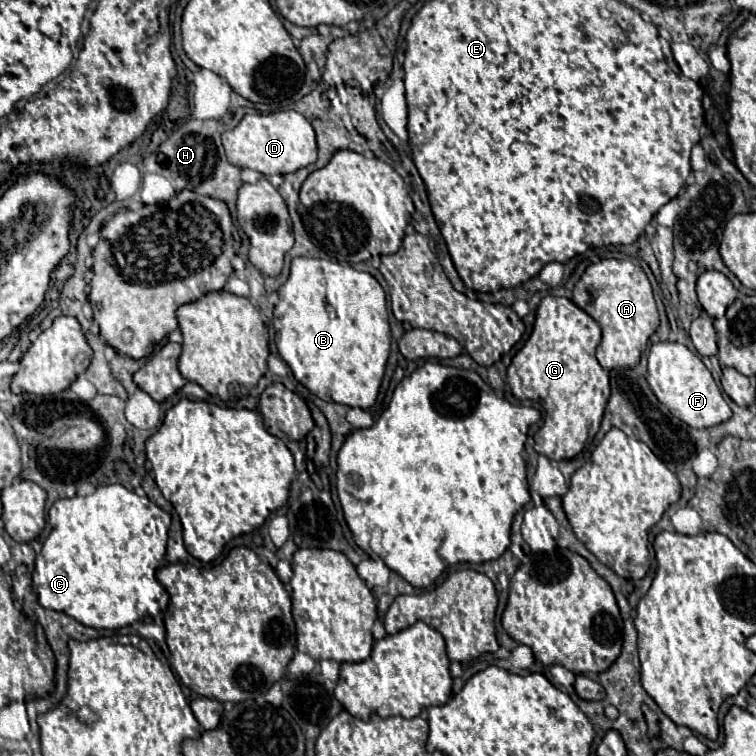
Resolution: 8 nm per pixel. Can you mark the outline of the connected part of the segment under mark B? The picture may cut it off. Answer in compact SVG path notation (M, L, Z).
M294 257L290 265L288 281L278 289L280 301L274 309L276 347L280 357L290 365L296 381L300 381L314 395L324 401L370 409L376 401L380 381L384 377L386 359L392 341L388 325L386 295L380 283L364 271L356 271L347 263L333 259L308 259Z

